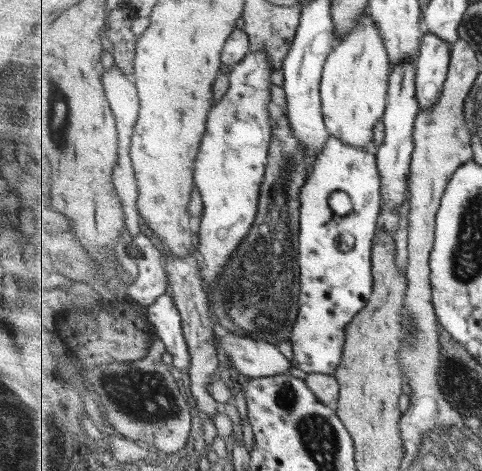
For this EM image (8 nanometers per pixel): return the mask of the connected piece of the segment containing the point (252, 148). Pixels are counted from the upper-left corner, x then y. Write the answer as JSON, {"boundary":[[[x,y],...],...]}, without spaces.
{"boundary":[[[250,51],[240,63],[231,67],[229,90],[211,109],[207,121],[207,132],[203,135],[194,170],[195,186],[204,201],[198,251],[205,264],[203,273],[207,294],[231,255],[249,235],[258,215],[262,184],[274,140],[274,121],[269,114],[269,82],[274,69],[265,52]]]}

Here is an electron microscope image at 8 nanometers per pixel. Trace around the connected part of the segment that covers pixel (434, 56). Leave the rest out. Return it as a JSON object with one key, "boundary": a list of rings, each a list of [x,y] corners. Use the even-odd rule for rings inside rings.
{"boundary":[[[426,30],[417,60],[417,98],[420,110],[433,108],[441,96],[451,66],[453,44]]]}

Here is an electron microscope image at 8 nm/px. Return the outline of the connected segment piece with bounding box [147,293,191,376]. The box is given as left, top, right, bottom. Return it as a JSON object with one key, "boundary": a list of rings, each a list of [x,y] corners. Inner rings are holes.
{"boundary":[[[166,293],[159,296],[147,307],[147,312],[150,322],[156,328],[156,334],[174,359],[172,364],[190,376],[191,358],[183,332],[183,318],[174,298]]]}

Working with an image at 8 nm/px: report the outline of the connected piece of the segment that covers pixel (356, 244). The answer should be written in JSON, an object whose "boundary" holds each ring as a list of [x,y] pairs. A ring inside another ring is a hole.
{"boundary":[[[330,136],[323,152],[312,165],[307,184],[302,188],[299,234],[299,267],[302,272],[302,286],[299,314],[291,332],[291,344],[295,352],[292,361],[294,366],[307,373],[336,374],[346,346],[347,327],[353,321],[353,317],[359,316],[359,313],[369,304],[374,289],[372,258],[382,212],[382,186],[376,152],[351,146],[347,142],[341,142],[335,136]],[[339,190],[345,192],[352,203],[352,209],[346,216],[335,214],[333,208],[329,206],[331,194]]]}

